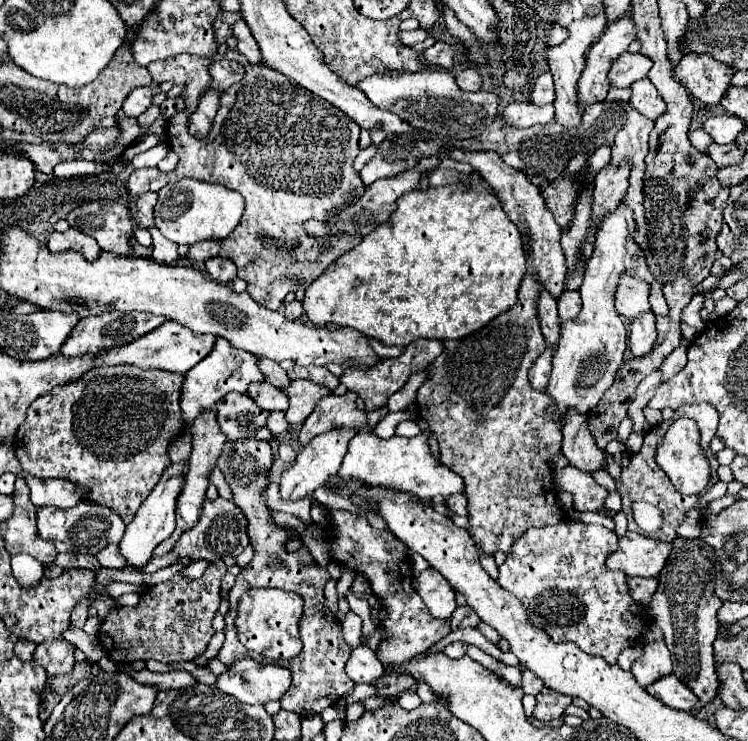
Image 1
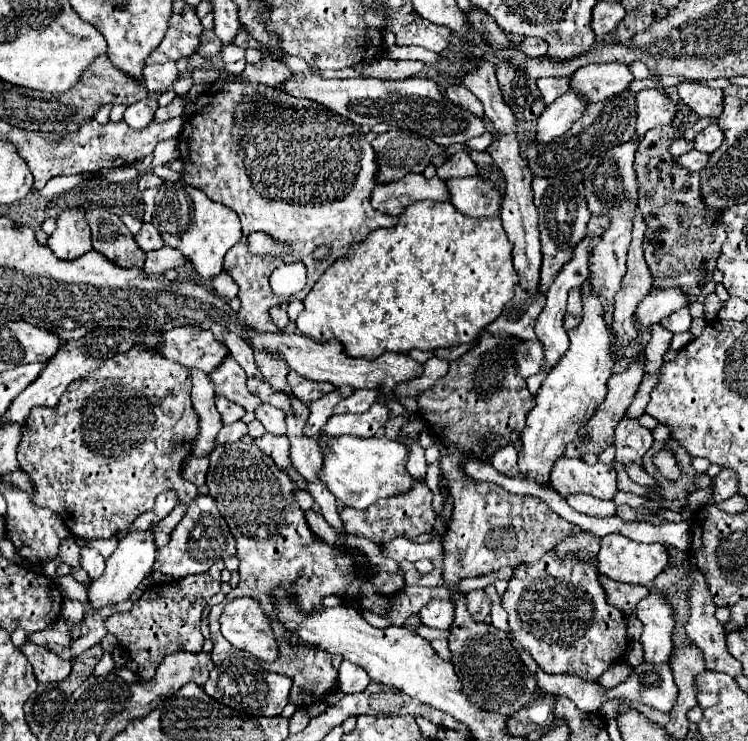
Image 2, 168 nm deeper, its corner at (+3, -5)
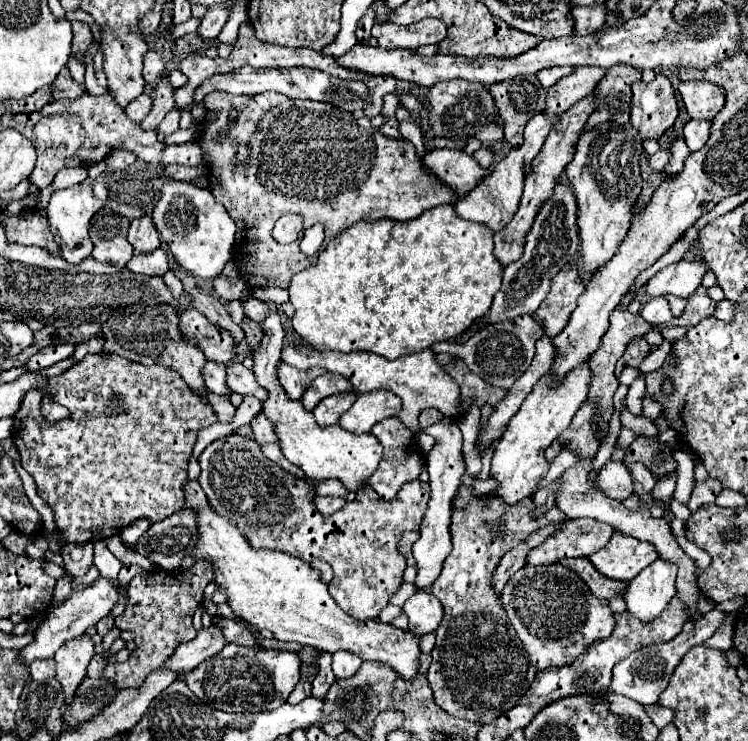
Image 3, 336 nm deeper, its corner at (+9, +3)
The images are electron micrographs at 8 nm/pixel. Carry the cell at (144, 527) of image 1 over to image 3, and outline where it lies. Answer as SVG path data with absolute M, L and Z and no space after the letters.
M99 576L89 588L83 588L79 592L75 592L71 598L65 600L63 606L57 606L57 608L51 608L45 622L41 624L41 628L35 632L35 642L25 646L19 654L21 654L21 660L25 660L27 664L37 660L37 658L49 658L57 652L57 648L65 642L65 640L71 640L71 638L77 638L77 636L83 636L85 630L91 626L91 624L97 624L101 618L105 618L109 614L109 610L117 604L117 598L119 598L119 590L117 586L113 584L113 580L107 580L107 576Z

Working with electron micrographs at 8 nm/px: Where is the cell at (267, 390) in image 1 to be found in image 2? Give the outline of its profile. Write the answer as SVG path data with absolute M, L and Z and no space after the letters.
M261 404L255 412L257 420L265 426L267 432L275 434L275 436L281 436L287 432L287 426L285 426L285 414L279 412L277 408L271 408L269 404Z

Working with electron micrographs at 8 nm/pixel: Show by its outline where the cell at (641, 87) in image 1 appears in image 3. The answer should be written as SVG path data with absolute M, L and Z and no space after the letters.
M657 74L653 82L635 82L631 100L631 124L641 132L641 138L661 138L677 120L679 108L675 90L667 76Z

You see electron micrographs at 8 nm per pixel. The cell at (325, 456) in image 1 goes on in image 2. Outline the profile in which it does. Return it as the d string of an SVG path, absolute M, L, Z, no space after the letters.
M375 402L367 412L363 414L337 414L329 418L329 422L323 426L321 434L329 436L341 436L351 434L359 438L373 438L389 420L389 408Z

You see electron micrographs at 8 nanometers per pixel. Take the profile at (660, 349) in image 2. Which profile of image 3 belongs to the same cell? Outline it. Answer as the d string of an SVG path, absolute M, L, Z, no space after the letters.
M639 374L639 378L633 380L633 384L629 386L629 394L627 394L627 410L635 416L641 414L641 402L645 396L645 378L643 374Z

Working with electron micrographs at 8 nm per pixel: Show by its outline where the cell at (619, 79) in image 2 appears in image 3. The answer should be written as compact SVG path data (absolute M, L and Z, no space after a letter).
M577 66L573 74L561 78L555 86L547 90L547 104L545 112L549 114L563 114L581 98L589 96L593 88L605 78L605 68L593 66Z

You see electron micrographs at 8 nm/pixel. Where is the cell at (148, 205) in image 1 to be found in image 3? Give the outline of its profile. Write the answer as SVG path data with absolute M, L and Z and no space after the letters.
M141 216L131 220L129 232L127 232L127 240L133 244L135 252L151 252L155 248L159 248L159 232L153 226L149 216Z

